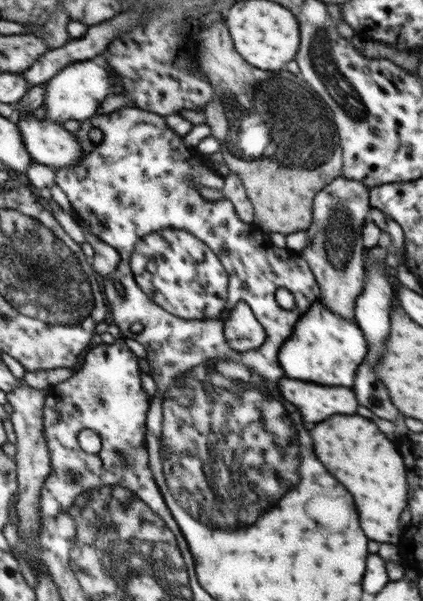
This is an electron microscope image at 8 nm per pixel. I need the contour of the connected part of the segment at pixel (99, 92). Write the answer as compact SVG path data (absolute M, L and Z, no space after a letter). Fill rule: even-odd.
M89 59L86 61L77 61L69 66L63 67L51 80L45 83L45 101L43 106L47 109L46 119L60 123L65 121L76 121L78 123L94 118L98 111L103 109L105 100L112 96L112 80L109 79L107 69L103 67L100 59Z

